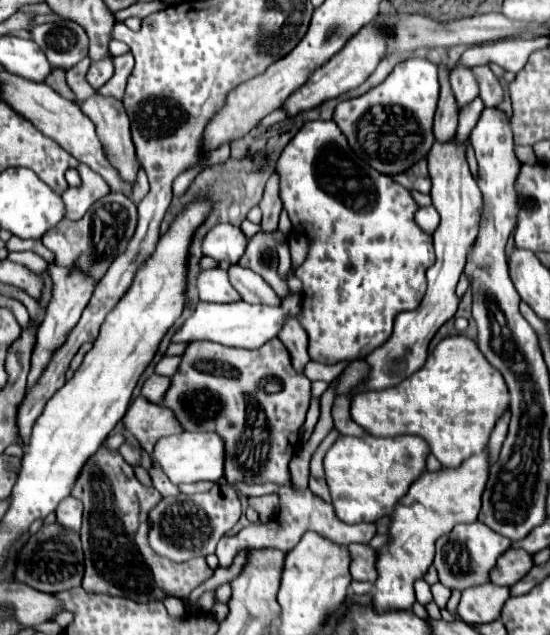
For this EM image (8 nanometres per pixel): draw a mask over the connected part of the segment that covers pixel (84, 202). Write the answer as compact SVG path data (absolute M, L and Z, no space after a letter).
M78 163L76 171L82 173L80 187L68 187L62 193L62 199L66 203L66 219L72 219L72 221L82 219L94 201L110 193L108 183L100 175L96 175L92 169L88 169L86 165Z

